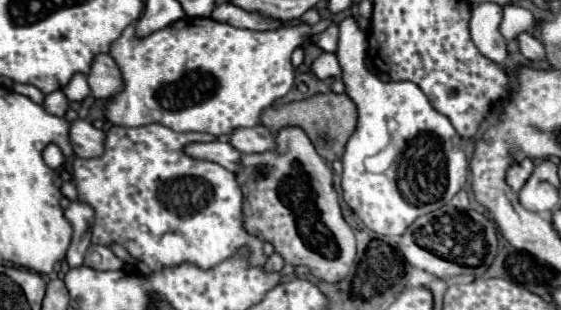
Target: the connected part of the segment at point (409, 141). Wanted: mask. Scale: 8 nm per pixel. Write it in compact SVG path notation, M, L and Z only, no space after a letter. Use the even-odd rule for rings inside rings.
M354 16L344 18L338 28L340 40L336 56L342 68L342 82L348 98L358 108L358 126L342 154L342 198L370 230L384 236L402 236L418 216L444 206L442 198L446 190L452 190L454 196L464 186L468 158L462 148L462 138L452 122L430 106L414 82L382 82L376 74L368 72L364 66L368 38ZM386 120L396 122L398 128L390 136L396 154L384 138L384 134L390 134Z

